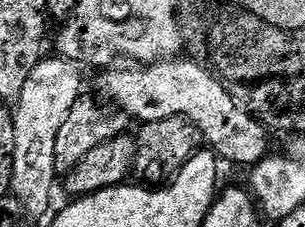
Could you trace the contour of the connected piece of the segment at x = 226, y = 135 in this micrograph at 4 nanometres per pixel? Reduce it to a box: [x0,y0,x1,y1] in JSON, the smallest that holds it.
[98,60,269,168]

